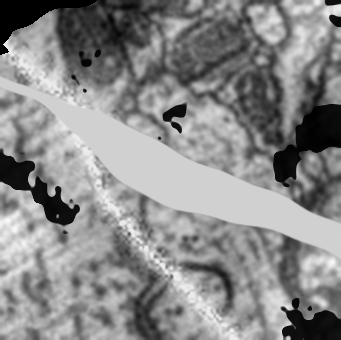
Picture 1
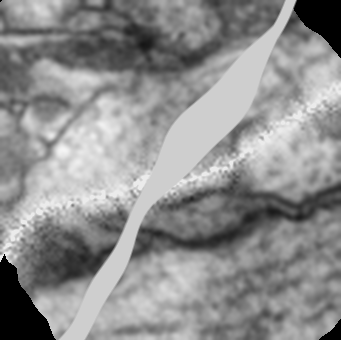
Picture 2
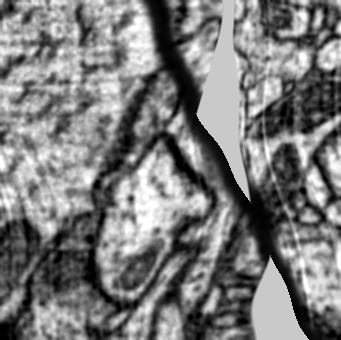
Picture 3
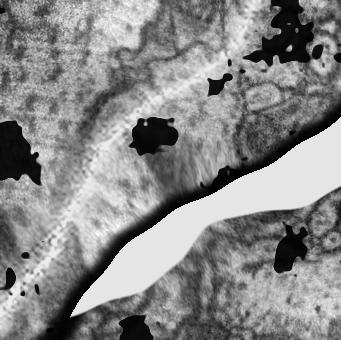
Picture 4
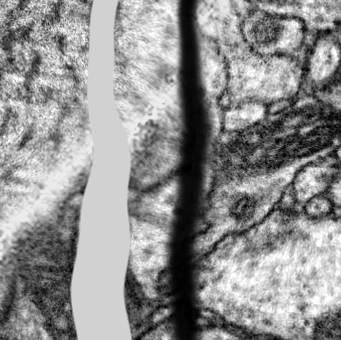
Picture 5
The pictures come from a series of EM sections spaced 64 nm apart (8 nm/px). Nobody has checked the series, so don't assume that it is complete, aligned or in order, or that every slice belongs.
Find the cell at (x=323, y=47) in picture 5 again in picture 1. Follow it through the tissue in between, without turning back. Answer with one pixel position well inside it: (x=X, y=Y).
(x=269, y=23)

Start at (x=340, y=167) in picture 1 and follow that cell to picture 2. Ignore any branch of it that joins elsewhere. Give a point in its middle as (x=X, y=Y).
(x=88, y=18)

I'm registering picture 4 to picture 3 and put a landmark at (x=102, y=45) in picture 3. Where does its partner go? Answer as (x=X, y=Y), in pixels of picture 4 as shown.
(x=61, y=63)

